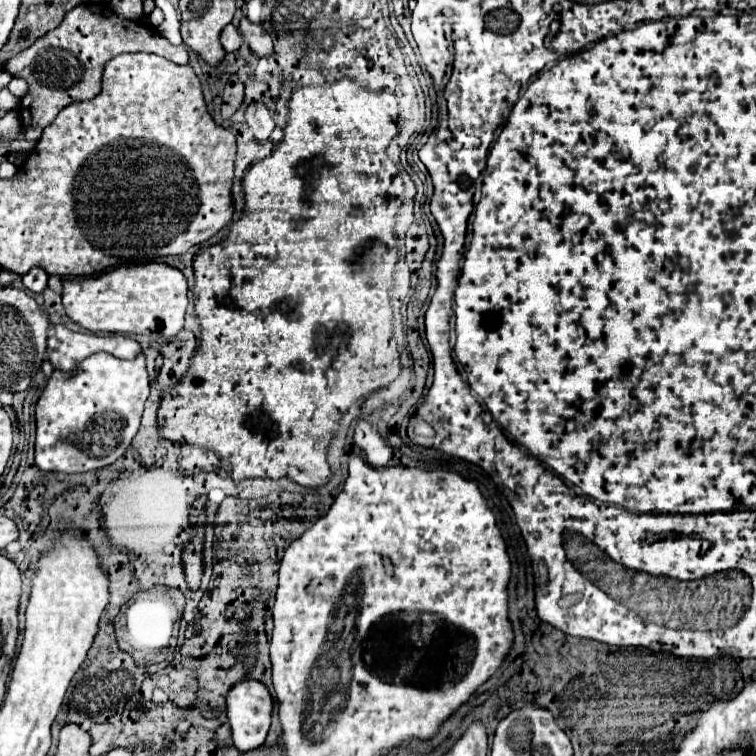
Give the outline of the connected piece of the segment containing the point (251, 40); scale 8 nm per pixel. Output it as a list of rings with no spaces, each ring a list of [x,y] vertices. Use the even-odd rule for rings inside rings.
[[[246,16],[240,22],[240,32],[244,34],[246,42],[250,44],[252,52],[258,58],[266,58],[272,54],[272,38],[268,36],[268,32],[262,28],[262,24],[254,24],[250,22]]]

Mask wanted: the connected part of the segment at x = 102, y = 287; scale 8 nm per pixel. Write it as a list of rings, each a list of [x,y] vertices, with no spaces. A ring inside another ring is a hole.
[[[150,260],[138,266],[122,266],[100,274],[96,278],[68,278],[64,280],[62,304],[66,314],[80,326],[92,332],[114,332],[114,334],[152,334],[176,336],[184,328],[184,312],[188,306],[188,282],[178,268]]]

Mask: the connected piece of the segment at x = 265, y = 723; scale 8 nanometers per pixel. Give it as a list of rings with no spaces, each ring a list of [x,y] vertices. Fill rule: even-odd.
[[[256,680],[238,682],[226,700],[234,748],[240,752],[260,748],[266,740],[272,716],[272,698],[266,686]]]

